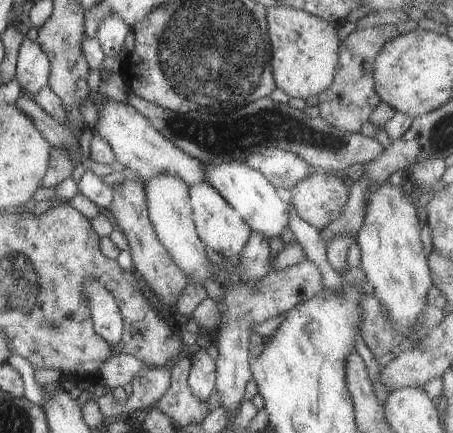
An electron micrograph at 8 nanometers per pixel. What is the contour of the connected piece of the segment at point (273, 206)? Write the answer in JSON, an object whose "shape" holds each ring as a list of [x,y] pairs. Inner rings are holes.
{"shape":[[[230,161],[220,163],[217,165],[206,164],[206,180],[208,184],[211,184],[212,188],[215,188],[224,198],[231,204],[231,207],[241,216],[242,220],[260,236],[265,239],[274,237],[281,237],[281,234],[285,228],[289,227],[289,206],[286,200],[286,195],[275,189],[269,180],[259,171],[249,167],[244,162]]]}

